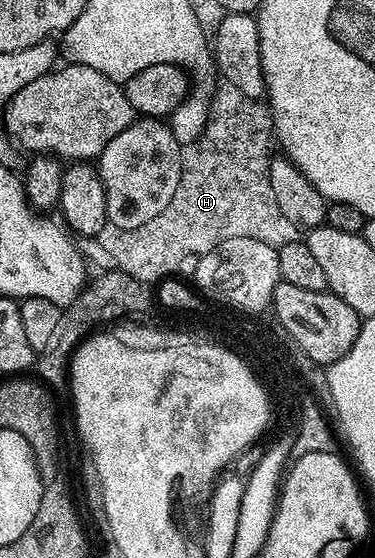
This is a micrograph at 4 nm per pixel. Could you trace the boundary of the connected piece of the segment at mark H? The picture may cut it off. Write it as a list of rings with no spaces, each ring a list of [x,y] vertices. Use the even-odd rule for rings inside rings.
[[[219,81],[211,92],[211,112],[202,137],[183,156],[183,172],[180,185],[165,209],[151,221],[128,231],[116,230],[108,225],[97,236],[99,247],[112,259],[114,266],[129,277],[148,285],[174,276],[183,259],[209,253],[221,241],[229,237],[253,237],[263,239],[265,245],[278,249],[300,238],[301,231],[281,213],[277,198],[273,197],[270,184],[270,163],[273,158],[273,128],[271,113],[266,102],[249,97],[234,85]]]

